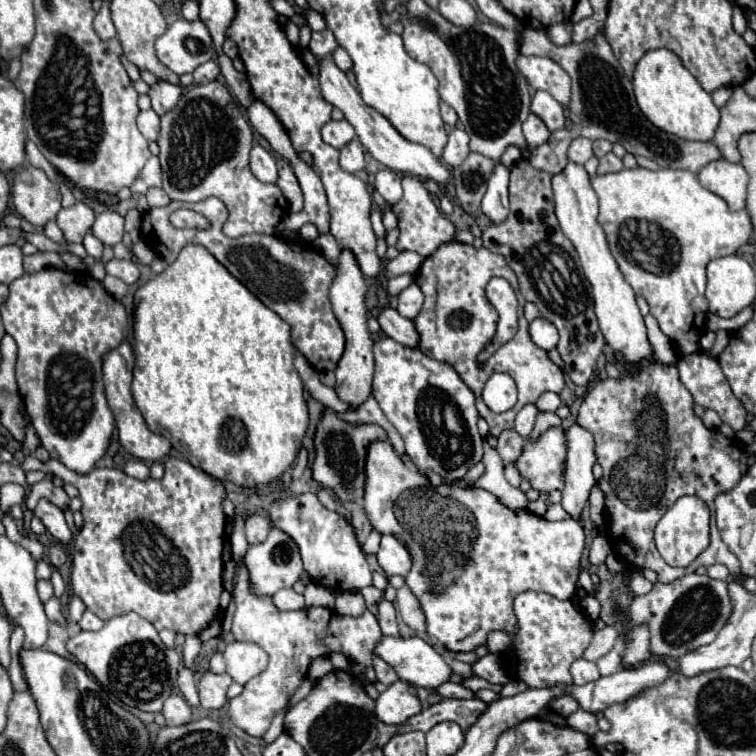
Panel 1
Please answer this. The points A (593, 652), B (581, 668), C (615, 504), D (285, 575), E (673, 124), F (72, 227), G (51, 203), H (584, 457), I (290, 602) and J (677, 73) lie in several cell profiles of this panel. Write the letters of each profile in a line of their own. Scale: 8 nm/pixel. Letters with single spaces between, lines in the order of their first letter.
A
B
C
D
E J
F
G
H
I

